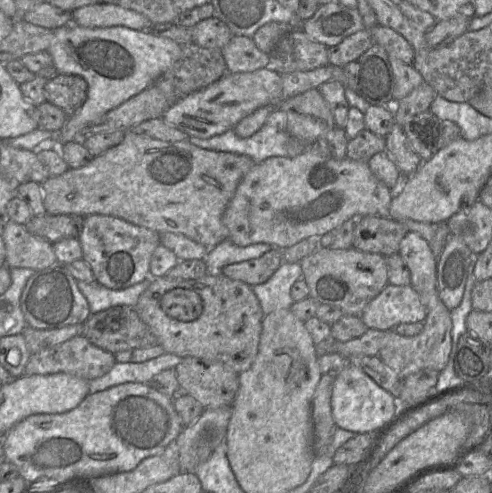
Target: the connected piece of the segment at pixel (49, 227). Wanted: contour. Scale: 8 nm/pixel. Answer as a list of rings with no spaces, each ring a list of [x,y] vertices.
[[[49,215],[33,216],[25,225],[32,235],[55,243],[67,238],[78,238],[83,228],[83,216]]]

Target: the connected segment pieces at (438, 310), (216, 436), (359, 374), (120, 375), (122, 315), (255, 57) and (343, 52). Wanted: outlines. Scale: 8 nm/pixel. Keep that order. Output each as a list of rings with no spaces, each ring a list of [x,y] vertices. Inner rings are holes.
[[[437,296],[435,307],[426,309],[427,316],[424,320],[423,331],[415,336],[402,336],[394,330],[386,336],[378,357],[399,376],[406,379],[422,369],[432,369],[438,372],[444,370],[452,350],[452,319],[451,311],[444,305]]]
[[[232,406],[205,409],[193,424],[185,426],[175,439],[180,447],[181,473],[194,472],[225,438]]]
[[[350,364],[335,378],[331,397],[332,416],[337,427],[355,434],[372,433],[399,410],[397,399],[381,388],[357,366]]]
[[[164,353],[141,363],[116,362],[104,376],[89,381],[89,393],[128,382],[147,384],[158,373],[166,369],[175,369],[182,359],[175,354]]]
[[[116,306],[91,314],[83,324],[83,335],[96,347],[118,352],[158,345],[158,339],[129,306]]]
[[[233,35],[222,54],[228,73],[253,72],[270,65],[270,54],[259,50],[251,37]]]
[[[363,29],[346,37],[338,45],[328,48],[329,64],[333,67],[343,66],[359,58],[374,41],[369,30]]]

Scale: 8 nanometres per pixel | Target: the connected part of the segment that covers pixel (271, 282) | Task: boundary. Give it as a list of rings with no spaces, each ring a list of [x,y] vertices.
[[[284,262],[269,280],[253,286],[253,292],[259,300],[263,314],[267,315],[280,309],[290,309],[294,303],[291,288],[302,276],[300,262]]]

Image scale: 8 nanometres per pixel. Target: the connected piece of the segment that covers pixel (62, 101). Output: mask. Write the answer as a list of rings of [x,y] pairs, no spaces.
[[[56,73],[44,86],[46,100],[71,116],[87,99],[87,82],[76,75]]]

